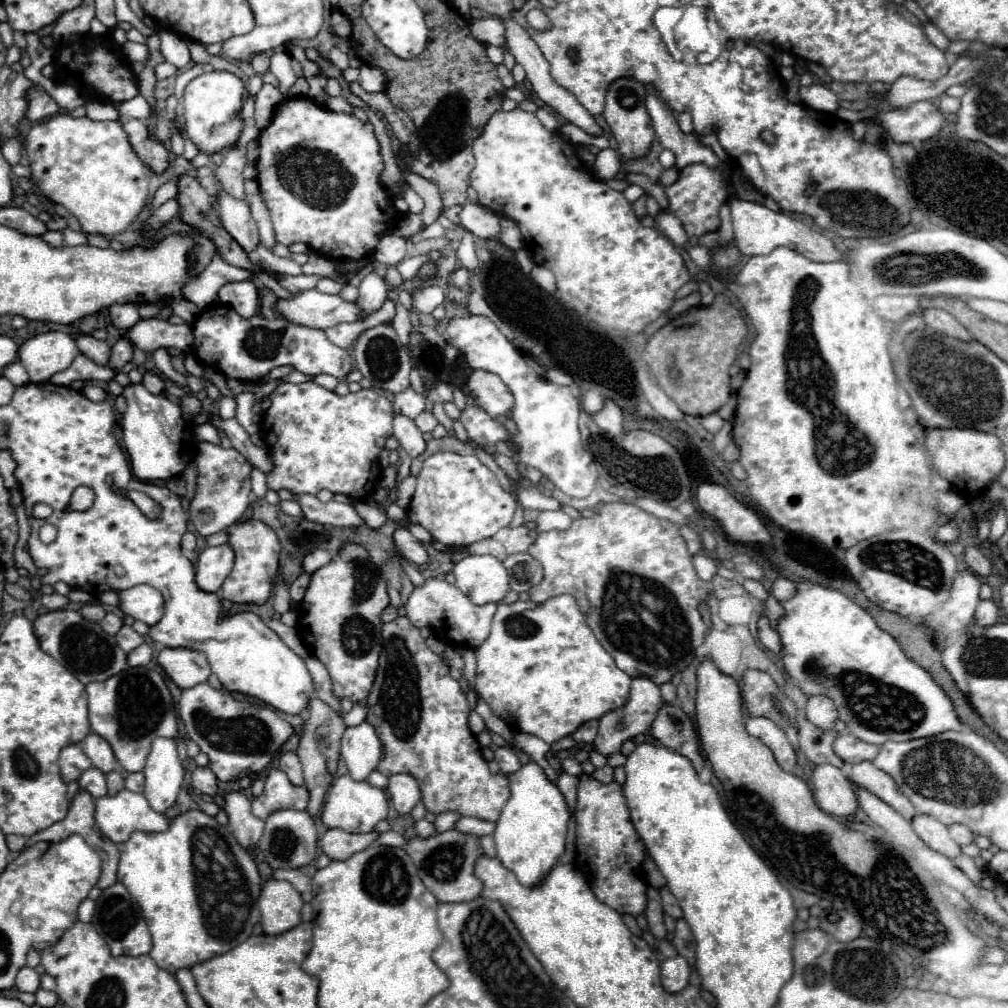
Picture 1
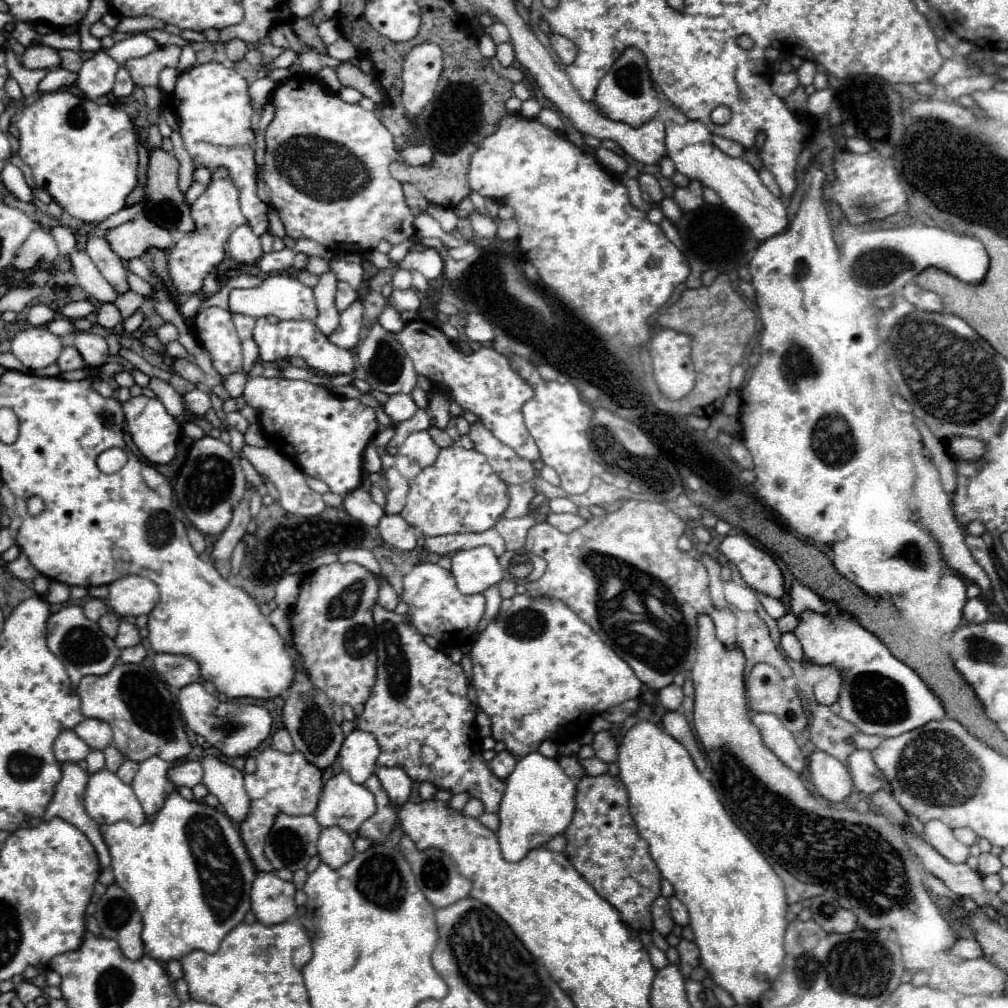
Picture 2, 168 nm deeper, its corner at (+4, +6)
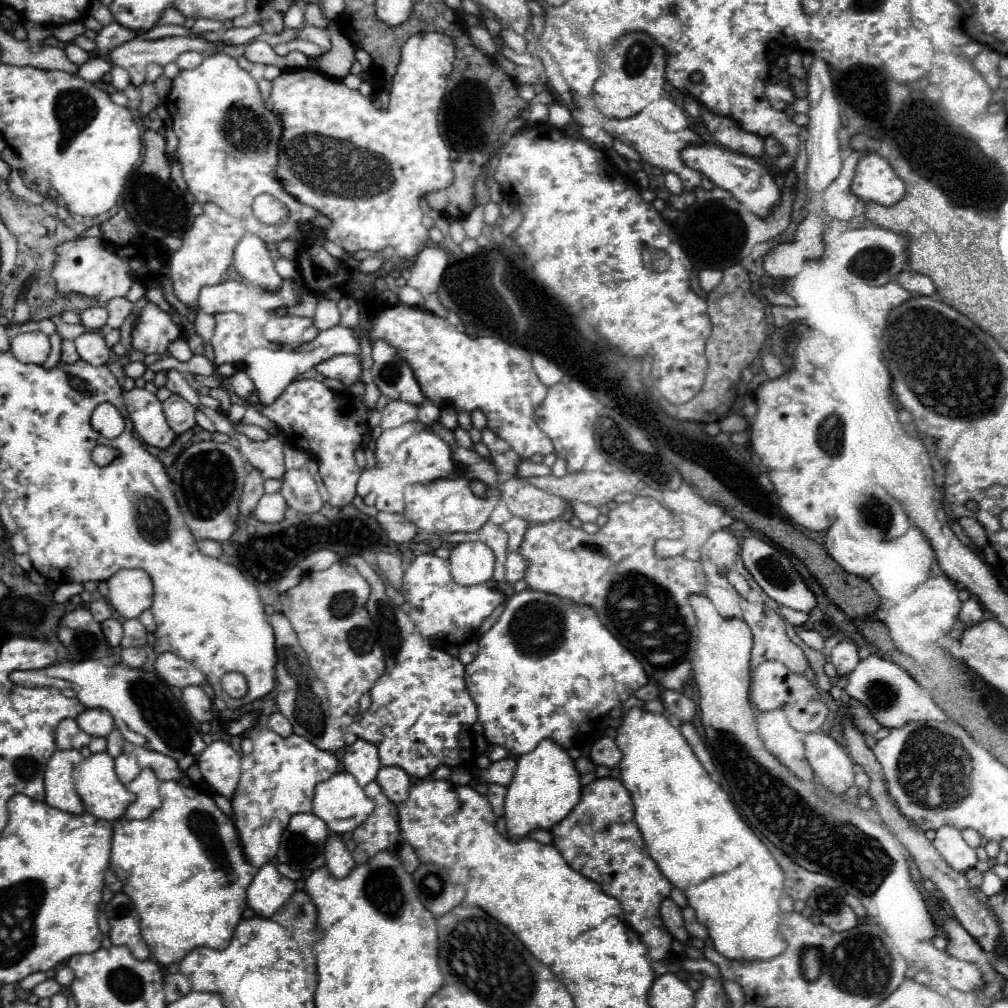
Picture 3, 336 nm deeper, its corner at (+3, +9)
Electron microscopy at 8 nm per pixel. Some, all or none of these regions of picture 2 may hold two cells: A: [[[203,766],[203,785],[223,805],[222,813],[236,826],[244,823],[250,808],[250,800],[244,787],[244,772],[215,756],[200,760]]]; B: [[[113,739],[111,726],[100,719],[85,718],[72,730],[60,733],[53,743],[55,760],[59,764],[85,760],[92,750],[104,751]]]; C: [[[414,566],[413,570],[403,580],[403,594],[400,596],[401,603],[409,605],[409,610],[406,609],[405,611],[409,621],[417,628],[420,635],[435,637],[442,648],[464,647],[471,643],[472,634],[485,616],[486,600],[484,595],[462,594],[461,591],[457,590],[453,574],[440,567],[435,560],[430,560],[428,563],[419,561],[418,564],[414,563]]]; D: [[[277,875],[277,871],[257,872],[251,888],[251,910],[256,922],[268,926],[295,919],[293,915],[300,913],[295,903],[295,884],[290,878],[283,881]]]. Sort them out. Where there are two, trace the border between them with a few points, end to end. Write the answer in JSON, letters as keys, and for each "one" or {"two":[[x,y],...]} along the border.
{"A":"one","B":{"two":[[71,730],[82,740],[91,750]]},"C":"one","D":"one"}

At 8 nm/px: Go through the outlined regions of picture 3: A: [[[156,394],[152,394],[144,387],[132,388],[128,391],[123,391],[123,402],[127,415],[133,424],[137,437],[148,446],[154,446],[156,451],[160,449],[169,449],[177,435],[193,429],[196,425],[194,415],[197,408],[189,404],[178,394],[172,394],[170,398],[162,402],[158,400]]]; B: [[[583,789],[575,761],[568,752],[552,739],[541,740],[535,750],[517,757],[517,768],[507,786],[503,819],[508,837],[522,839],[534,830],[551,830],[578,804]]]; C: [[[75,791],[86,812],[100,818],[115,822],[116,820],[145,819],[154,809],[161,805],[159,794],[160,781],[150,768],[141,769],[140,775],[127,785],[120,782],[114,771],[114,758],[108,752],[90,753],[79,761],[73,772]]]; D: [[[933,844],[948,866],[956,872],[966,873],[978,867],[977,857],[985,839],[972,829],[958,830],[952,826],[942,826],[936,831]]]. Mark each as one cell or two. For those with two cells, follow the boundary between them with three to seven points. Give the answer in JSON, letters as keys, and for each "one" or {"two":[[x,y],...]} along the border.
{"A":{"two":[[163,402],[162,412],[166,423],[177,434]]},"B":"one","C":{"two":[[126,785],[125,787],[134,796],[134,799],[125,808],[121,818]]},"D":{"two":[[961,831],[963,839],[978,850]]}}

